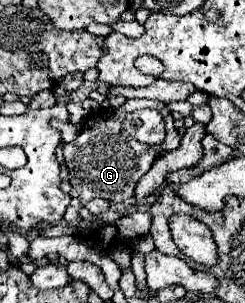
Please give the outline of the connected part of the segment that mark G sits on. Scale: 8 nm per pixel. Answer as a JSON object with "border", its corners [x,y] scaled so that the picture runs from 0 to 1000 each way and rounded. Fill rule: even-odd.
{"border":[[[576,327],[514,330],[498,353],[482,360],[408,360],[359,380],[335,432],[318,439],[318,452],[261,479],[261,531],[286,571],[286,650],[294,670],[278,677],[269,703],[261,703],[261,729],[286,743],[318,743],[318,690],[343,683],[367,657],[433,657],[449,670],[490,670],[490,663],[522,663],[547,650],[547,617],[563,604],[563,591],[620,551],[629,525],[678,498],[710,498],[735,479],[735,439],[710,419],[710,393],[686,353],[645,347],[653,333],[616,327],[580,327],[584,356],[661,360],[669,399],[678,399],[678,459],[669,472],[653,472],[653,485],[588,485],[580,472],[535,459],[522,472],[490,472],[490,432],[498,406],[514,383],[547,366],[576,360]],[[624,340],[624,353],[612,353]]]}

